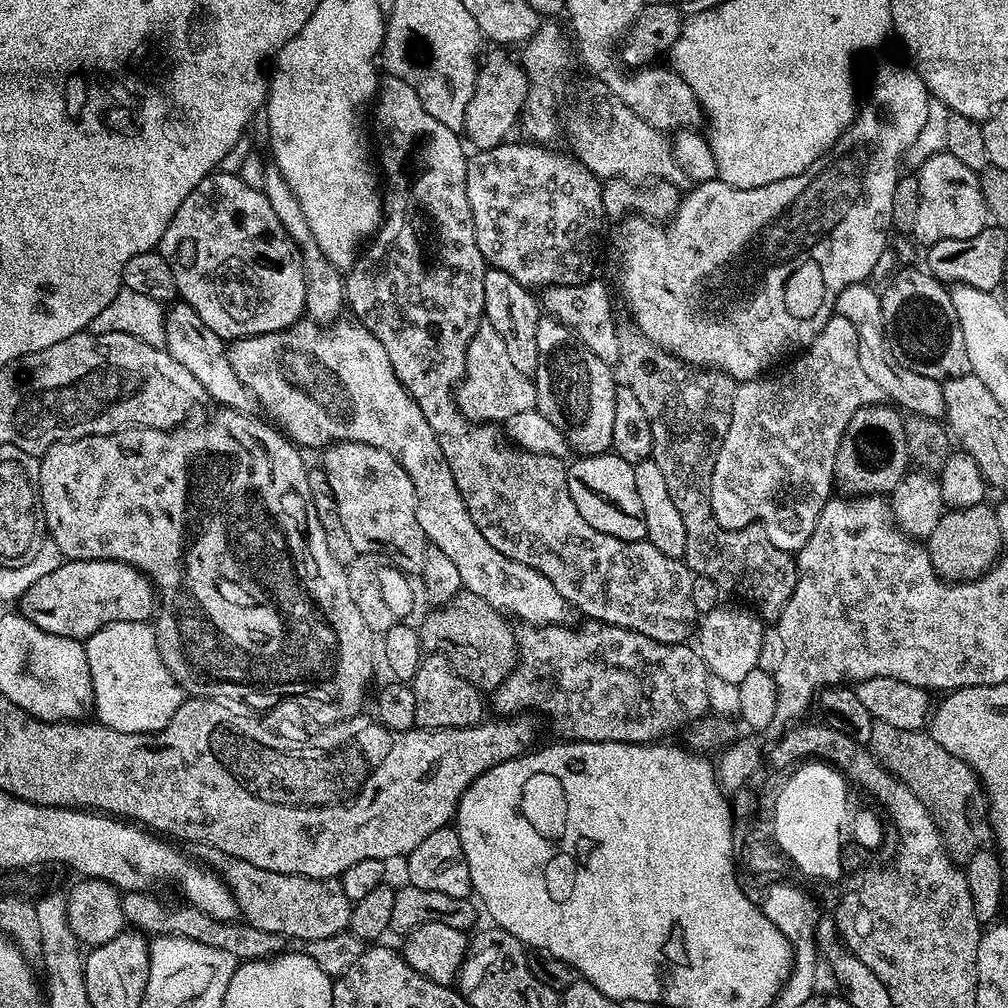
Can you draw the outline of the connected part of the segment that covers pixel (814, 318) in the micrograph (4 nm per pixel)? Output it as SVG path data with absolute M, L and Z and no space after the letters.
M884 64L877 70L876 77L872 80L872 89L865 100L863 97L856 117L852 119L852 125L836 139L829 152L819 156L802 174L782 178L782 182L770 182L770 186L758 186L754 190L732 188L718 178L704 180L697 188L683 193L675 214L667 223L653 222L647 218L630 218L619 225L620 292L624 295L624 304L628 307L629 314L632 315L629 316L631 323L635 324L642 335L687 364L724 372L737 382L755 380L756 377L765 375L767 368L764 367L768 363L776 364L787 352L795 353L797 349L803 350L811 344L813 338L822 330L822 326L826 326L828 319L833 316L838 294L850 284L865 283L871 277L878 258L881 258L889 247L888 232L890 233L892 228L894 190L902 177L899 171L896 172L896 167L899 166L900 160L902 164L909 148L926 125L930 101L928 87L916 73L915 67L904 64Z

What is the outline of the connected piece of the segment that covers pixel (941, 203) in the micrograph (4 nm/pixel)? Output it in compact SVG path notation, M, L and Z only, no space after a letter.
M945 150L926 158L924 163L919 166L915 179L919 188L919 196L911 235L916 236L918 243L924 244L923 246L931 246L946 238L974 238L974 234L989 227L990 215L980 189L980 177L970 170L970 166L962 166L962 162L958 162L958 158L954 158L954 154Z

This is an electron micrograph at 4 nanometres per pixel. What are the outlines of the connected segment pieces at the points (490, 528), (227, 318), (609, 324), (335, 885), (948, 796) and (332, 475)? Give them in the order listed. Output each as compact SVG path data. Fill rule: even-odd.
M388 72L377 81L375 108L372 128L376 131L376 148L380 151L378 168L382 173L382 219L379 228L376 229L371 237L370 243L357 255L352 267L347 269L344 276L344 299L350 312L352 308L351 315L359 320L365 328L368 328L370 334L374 334L374 338L378 338L378 342L382 344L382 350L386 350L386 354L390 358L390 366L394 370L398 382L416 401L416 405L419 406L426 418L426 422L430 422L430 430L434 430L436 442L442 450L444 459L448 461L450 474L454 478L458 490L464 495L464 502L470 510L470 518L474 518L474 526L478 526L478 530L482 530L482 538L486 538L486 542L490 542L490 546L494 546L494 550L498 550L502 554L506 554L506 558L517 560L520 564L530 566L534 570L541 572L546 578L550 578L550 582L554 582L554 590L558 590L558 594L562 594L562 598L567 600L575 611L577 608L578 611L585 612L585 617L588 620L597 620L600 624L613 624L619 628L634 630L638 634L646 634L646 638L654 638L663 644L685 643L689 639L687 636L690 635L691 637L697 631L698 625L698 613L694 608L693 595L691 594L691 582L694 573L691 572L683 559L675 560L666 554L662 554L662 550L655 548L648 540L626 542L622 538L610 538L610 534L602 534L602 530L594 530L594 526L590 526L586 522L586 518L582 518L582 514L578 514L578 506L574 506L574 498L570 498L568 474L564 460L507 446L508 448L492 448L489 450L489 476L483 476L482 473L476 472L474 465L468 464L468 428L470 428L470 421L457 408L454 393L457 384L464 376L468 344L474 338L480 323L484 320L484 274L486 271L484 255L482 250L478 250L478 238L474 234L474 218L470 210L470 202L466 198L468 156L466 151L464 152L463 146L460 145L462 140L458 133L450 130L450 126L442 126L442 122L430 115L429 111L422 105L421 99L418 98L414 88L407 85L402 78L398 78Z
M217 170L210 172L206 178L202 178L202 182L198 182L198 186L186 198L186 202L182 202L182 206L178 206L174 218L170 218L160 239L158 251L166 258L170 270L174 274L179 299L194 310L198 310L198 318L202 318L202 322L206 322L206 326L210 326L210 330L214 330L214 334L221 336L225 342L241 340L244 336L257 336L286 330L305 315L306 282L302 274L302 258L298 254L298 246L294 246L294 242L290 242L286 230L282 230L282 222L278 222L278 217L274 214L268 199L264 197L263 191L248 186L238 174Z
M599 278L574 286L554 286L543 289L542 308L551 319L568 327L575 334L576 339L590 350L590 354L602 358L602 362L606 362L609 366L619 364L618 330L616 329L618 320L617 317L612 317L612 296Z
M197 844L194 851L199 863L211 868L224 879L234 894L236 910L243 923L297 942L325 940L348 928L354 904L348 900L339 879L319 880L295 876L289 872L262 870L262 866L254 866L254 862L234 858L208 844Z
M881 720L875 721L872 725L872 733L868 739L867 747L872 749L872 754L877 762L890 774L894 774L930 810L930 814L940 825L944 837L944 846L948 849L953 860L957 862L968 861L974 853L981 851L984 844L993 839L992 826L988 822L988 798L984 794L984 786L976 776L976 772L962 758L954 758L950 750L942 750L938 742L924 730L898 730L898 726L890 726Z
M337 440L335 444L327 445L322 455L319 467L326 474L338 518L342 520L342 526L346 526L346 535L354 542L357 553L385 556L389 565L404 573L419 573L430 545L422 526L418 526L416 495L410 474L406 474L386 450L362 442Z

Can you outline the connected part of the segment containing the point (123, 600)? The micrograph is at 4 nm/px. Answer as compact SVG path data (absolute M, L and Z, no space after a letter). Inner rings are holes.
M65 559L56 570L43 575L18 601L18 611L38 630L81 642L114 622L151 621L158 607L156 590L144 572L117 560Z

